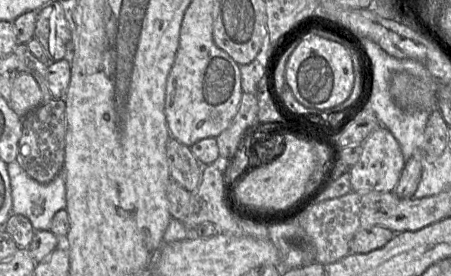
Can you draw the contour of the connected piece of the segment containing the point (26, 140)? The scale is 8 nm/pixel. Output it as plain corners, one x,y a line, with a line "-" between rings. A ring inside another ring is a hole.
54,98
22,118
16,161
32,179
47,184
61,171
65,161
66,132
66,103
63,99

